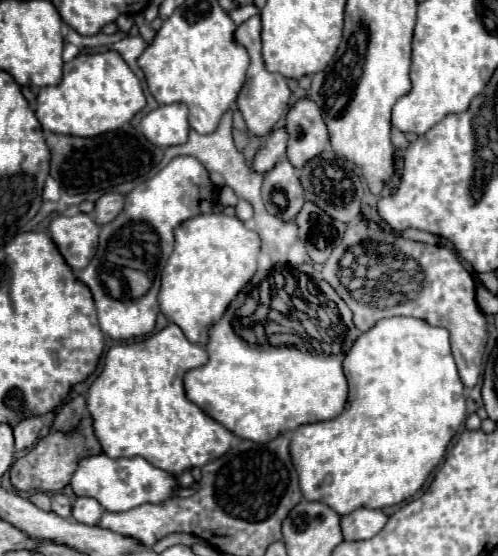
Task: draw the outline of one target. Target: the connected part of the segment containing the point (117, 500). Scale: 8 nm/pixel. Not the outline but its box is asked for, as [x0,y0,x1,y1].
[71,454,177,512]

